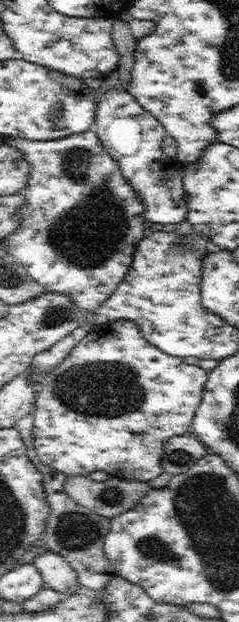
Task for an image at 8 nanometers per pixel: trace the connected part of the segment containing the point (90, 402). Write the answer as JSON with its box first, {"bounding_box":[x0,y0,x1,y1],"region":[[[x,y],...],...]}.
{"bounding_box":[35,319,209,482],"region":[[[121,319],[114,324],[107,323],[100,328],[91,331],[73,352],[67,356],[65,362],[59,365],[50,374],[42,378],[42,386],[38,391],[38,404],[35,408],[36,415],[36,450],[40,460],[53,468],[65,472],[70,477],[91,475],[97,471],[105,471],[114,476],[123,476],[125,479],[139,479],[149,482],[159,478],[163,472],[166,472],[163,464],[166,455],[166,444],[176,436],[187,434],[194,426],[194,420],[197,418],[198,410],[202,407],[206,386],[209,382],[209,371],[201,366],[187,364],[183,357],[173,356],[165,352],[162,348],[155,346],[142,331],[141,325],[131,319]]]}

